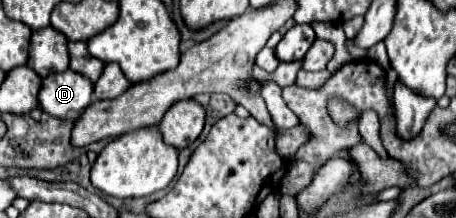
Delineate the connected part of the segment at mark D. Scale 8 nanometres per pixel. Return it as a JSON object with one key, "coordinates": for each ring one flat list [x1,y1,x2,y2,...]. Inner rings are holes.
{"coordinates":[[73,70,51,72,43,78,39,106,55,118,77,118,91,104,91,94,93,82,85,76]]}

